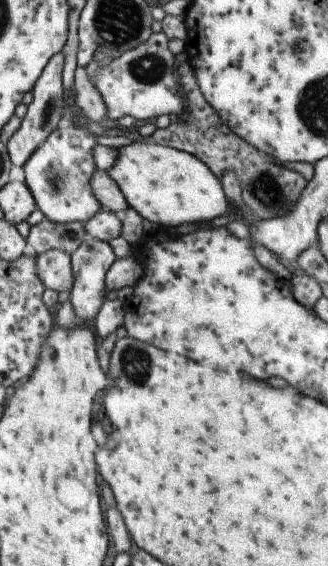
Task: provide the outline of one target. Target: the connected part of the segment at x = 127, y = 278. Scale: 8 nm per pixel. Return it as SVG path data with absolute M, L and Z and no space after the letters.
M128 256L124 259L115 259L109 267L109 270L105 273L105 292L103 296L106 296L107 292L111 290L117 291L127 285L134 287L143 278L143 275L143 266L134 257Z

